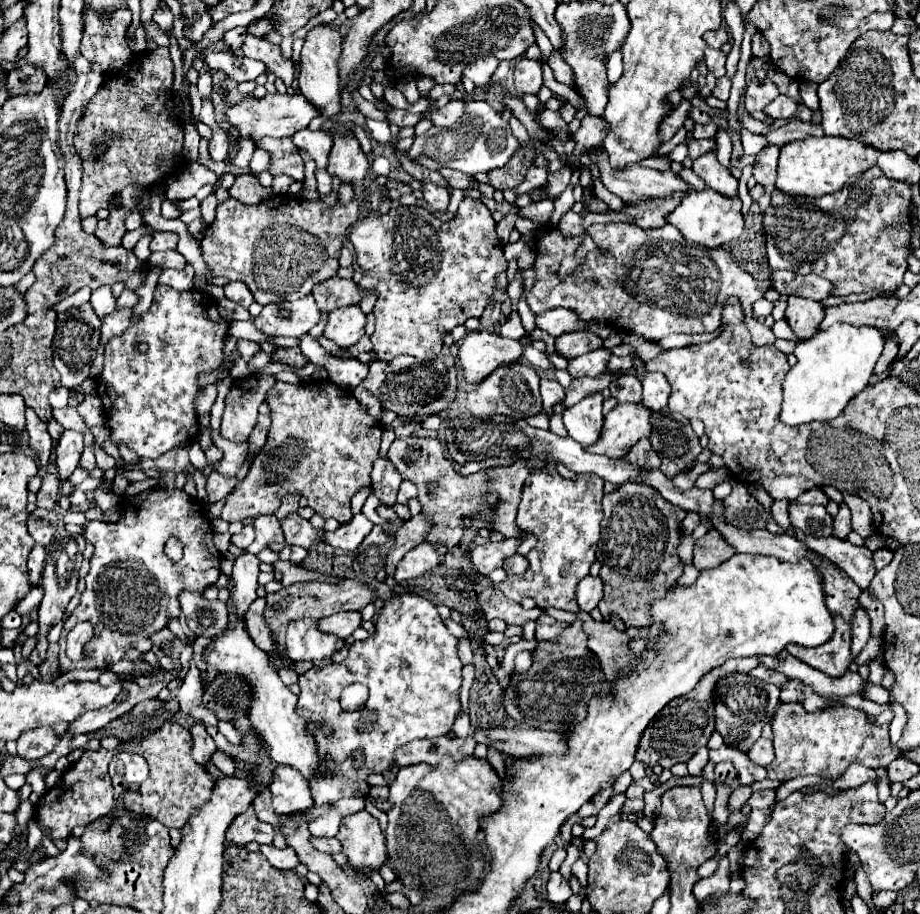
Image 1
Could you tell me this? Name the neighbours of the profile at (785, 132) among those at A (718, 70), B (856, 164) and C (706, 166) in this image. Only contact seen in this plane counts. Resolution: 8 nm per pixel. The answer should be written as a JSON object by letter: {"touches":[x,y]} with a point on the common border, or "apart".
{"A":"apart","B":{"touches":[802,139]},"C":"apart"}

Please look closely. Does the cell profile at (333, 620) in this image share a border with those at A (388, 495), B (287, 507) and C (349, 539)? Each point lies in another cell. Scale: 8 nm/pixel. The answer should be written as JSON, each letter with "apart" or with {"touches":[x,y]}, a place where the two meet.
{"A":"apart","B":"apart","C":"apart"}

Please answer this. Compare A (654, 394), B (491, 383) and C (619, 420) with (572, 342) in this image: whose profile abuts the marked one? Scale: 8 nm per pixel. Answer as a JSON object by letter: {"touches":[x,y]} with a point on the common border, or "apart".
{"A":"apart","B":"apart","C":"apart"}

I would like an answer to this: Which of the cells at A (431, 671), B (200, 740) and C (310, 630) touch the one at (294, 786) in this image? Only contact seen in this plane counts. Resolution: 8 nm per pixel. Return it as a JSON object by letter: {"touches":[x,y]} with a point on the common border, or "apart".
{"A":{"touches":[311,794]},"B":"apart","C":"apart"}

